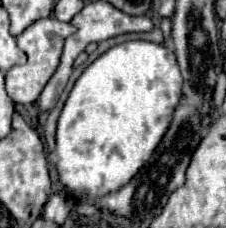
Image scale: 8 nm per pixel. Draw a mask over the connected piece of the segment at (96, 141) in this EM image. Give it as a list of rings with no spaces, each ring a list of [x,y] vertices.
[[[127,41],[97,57],[75,81],[57,121],[59,183],[71,199],[97,201],[131,181],[165,135],[183,77],[175,53],[149,41]]]

